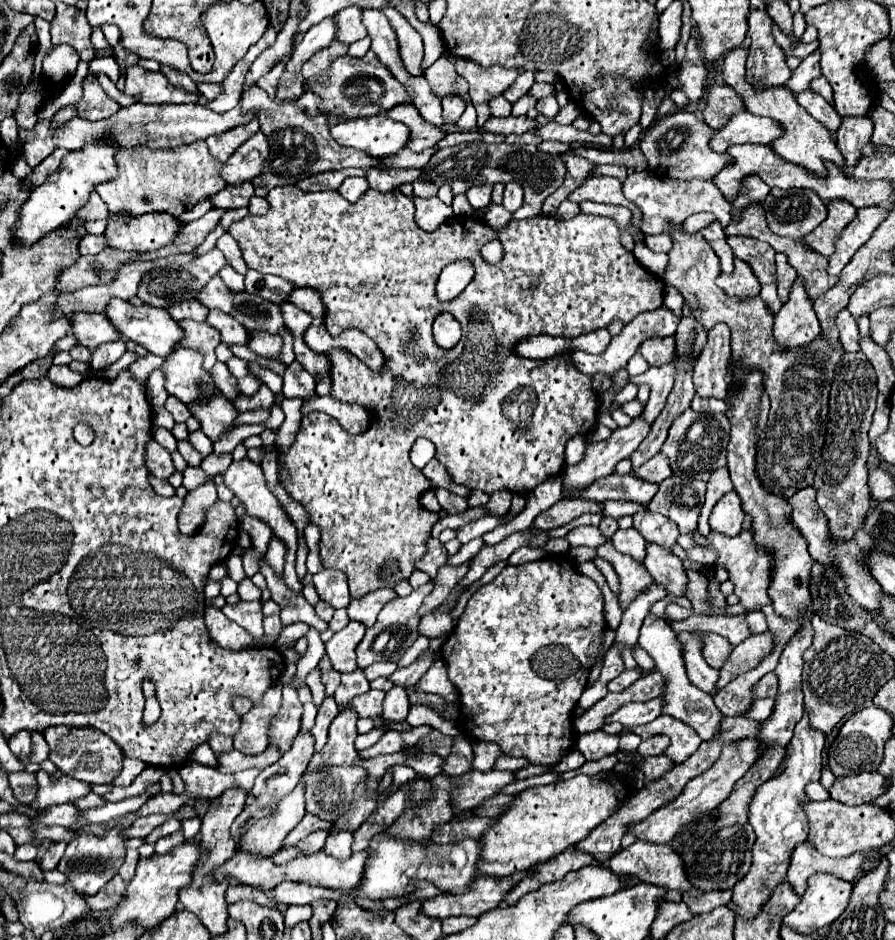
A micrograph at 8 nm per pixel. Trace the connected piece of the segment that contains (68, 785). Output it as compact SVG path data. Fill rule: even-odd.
M45 770L37 772L37 800L33 802L35 810L43 810L51 804L63 804L63 802L75 802L87 794L91 794L91 786L77 782L69 776L63 776L61 780L51 780Z

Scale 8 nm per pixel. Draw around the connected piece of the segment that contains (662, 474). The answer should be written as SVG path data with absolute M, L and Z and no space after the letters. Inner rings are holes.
M657 454L657 456L653 456L651 460L647 460L643 466L635 468L635 470L633 470L633 476L641 478L641 480L645 480L645 482L655 482L655 484L659 484L659 482L663 482L665 478L671 476L669 460L667 460L665 456L661 456L661 454Z

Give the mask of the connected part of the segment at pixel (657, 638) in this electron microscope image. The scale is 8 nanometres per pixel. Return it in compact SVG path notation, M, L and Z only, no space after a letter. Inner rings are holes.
M649 614L643 620L637 645L649 652L649 656L657 664L657 670L665 678L665 686L663 686L663 694L661 694L661 700L665 700L665 714L669 714L669 716L673 716L673 718L689 724L691 728L695 728L695 732L703 740L711 740L715 736L715 732L719 730L721 712L713 704L713 696L709 696L707 692L701 692L693 684L689 684L689 678L685 674L683 656L681 656L681 646L677 642L676 633L663 620L659 620L659 618L655 618L655 616Z

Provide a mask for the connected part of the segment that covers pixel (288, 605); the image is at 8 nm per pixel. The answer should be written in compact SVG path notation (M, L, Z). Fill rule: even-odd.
M261 558L261 570L259 570L265 580L267 580L267 588L271 590L271 598L279 604L280 618L283 620L283 626L291 625L291 622L305 622L313 628L317 628L319 632L327 630L329 624L323 622L317 614L315 614L315 608L309 606L303 598L301 592L295 592L291 590L287 584L285 584L285 578L283 574L275 574L273 568L269 568L267 560Z

